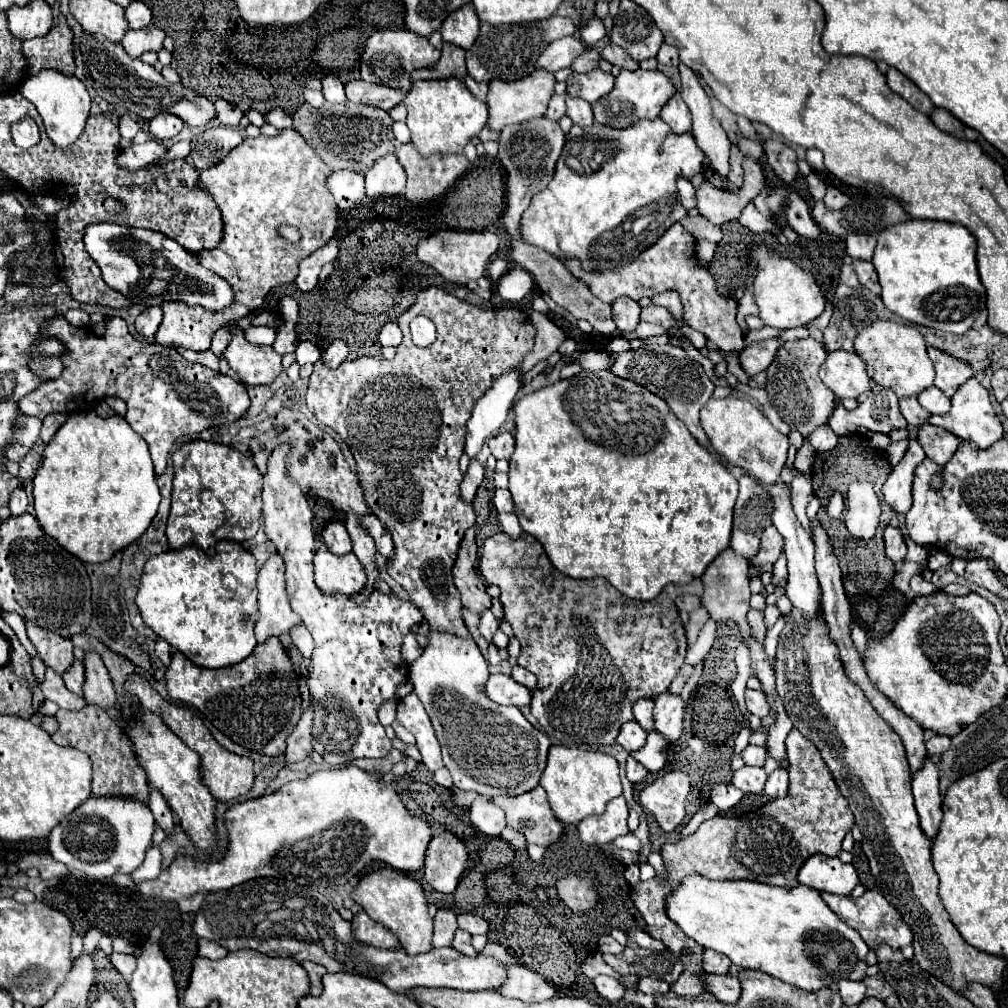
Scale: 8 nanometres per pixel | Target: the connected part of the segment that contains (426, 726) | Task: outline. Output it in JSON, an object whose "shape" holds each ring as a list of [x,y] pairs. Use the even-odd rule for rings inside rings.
{"shape":[[[415,692],[407,694],[405,698],[399,700],[397,704],[397,718],[399,724],[403,724],[403,728],[407,728],[415,740],[417,740],[417,748],[423,756],[423,764],[427,766],[429,772],[435,772],[443,766],[441,762],[441,750],[439,750],[439,742],[435,742],[435,732],[433,726],[427,718],[425,708],[421,706],[419,698]]]}

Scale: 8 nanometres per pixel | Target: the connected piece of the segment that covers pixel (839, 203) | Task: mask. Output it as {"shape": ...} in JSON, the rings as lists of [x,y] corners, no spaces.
{"shape":[[[829,186],[829,188],[827,188],[827,194],[825,194],[825,198],[823,198],[823,202],[825,202],[825,206],[827,206],[829,210],[841,210],[841,208],[849,202],[849,198],[847,198],[843,192],[839,192],[837,188]]]}

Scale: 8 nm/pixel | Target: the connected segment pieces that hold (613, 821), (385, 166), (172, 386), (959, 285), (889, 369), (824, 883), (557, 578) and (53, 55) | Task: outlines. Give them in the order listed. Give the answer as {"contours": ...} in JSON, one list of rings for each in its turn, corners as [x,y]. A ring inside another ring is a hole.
{"contours":[[[[623,796],[613,798],[601,816],[587,816],[577,824],[577,832],[583,844],[609,844],[617,836],[625,834],[627,828],[627,804]]],[[[387,154],[373,164],[369,172],[365,172],[365,190],[367,198],[391,198],[403,196],[405,190],[405,174],[399,162],[395,162],[395,154]]],[[[63,316],[51,320],[51,324],[43,324],[43,334],[57,336],[65,344],[67,352],[61,358],[65,370],[61,378],[45,382],[45,386],[39,386],[39,390],[33,390],[19,402],[23,414],[39,418],[51,412],[71,414],[89,410],[105,396],[117,396],[127,404],[129,414],[125,418],[129,418],[129,426],[149,444],[157,476],[163,474],[167,454],[179,436],[197,434],[211,426],[229,426],[249,408],[243,384],[221,372],[207,370],[203,364],[187,362],[175,348],[135,340],[123,318],[109,318],[101,338],[79,332]]],[[[907,220],[883,228],[877,234],[877,246],[871,262],[879,274],[881,300],[885,308],[911,324],[965,334],[985,308],[985,288],[979,282],[975,264],[975,244],[975,238],[965,230],[965,226],[951,222]]],[[[887,320],[875,322],[855,338],[855,352],[867,362],[867,374],[881,386],[891,388],[897,394],[897,398],[919,396],[923,390],[933,386],[935,370],[927,356],[925,340],[919,334],[919,330],[915,330],[909,324],[897,324]],[[909,356],[911,356],[911,370],[909,370]]],[[[825,854],[811,856],[797,876],[799,884],[815,888],[819,892],[849,896],[859,884],[857,870],[853,864],[843,864],[839,858],[829,858]]],[[[507,534],[487,538],[479,558],[479,574],[487,584],[499,586],[505,620],[513,626],[513,634],[521,642],[517,664],[537,676],[531,714],[553,744],[569,748],[613,744],[621,726],[633,720],[633,704],[641,698],[655,698],[669,688],[687,652],[687,638],[677,618],[675,598],[683,594],[703,594],[701,580],[697,578],[691,586],[667,586],[655,602],[631,602],[613,590],[605,578],[567,578],[551,564],[543,546],[529,534],[521,534],[517,540],[509,540]]],[[[59,16],[59,24],[53,26],[45,36],[37,36],[23,42],[23,54],[27,56],[29,74],[43,68],[55,68],[63,74],[73,74],[73,30],[65,16]]]]}

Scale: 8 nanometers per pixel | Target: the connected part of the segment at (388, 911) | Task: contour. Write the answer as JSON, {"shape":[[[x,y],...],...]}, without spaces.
{"shape":[[[381,868],[361,878],[361,882],[353,890],[353,900],[363,906],[363,910],[389,928],[397,938],[401,948],[407,954],[423,954],[431,950],[431,936],[433,936],[433,920],[427,914],[427,900],[423,894],[423,888],[417,880],[393,870],[393,868]]]}

